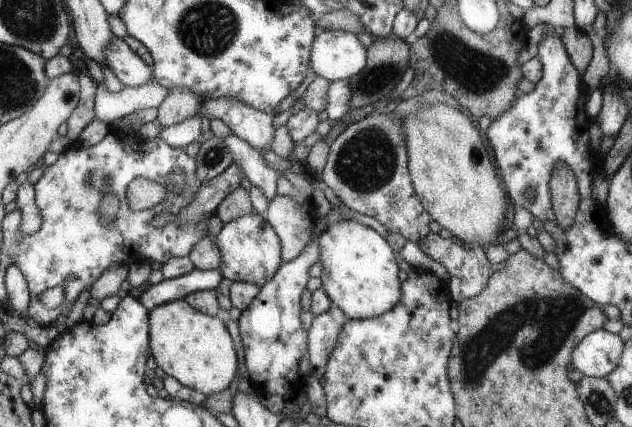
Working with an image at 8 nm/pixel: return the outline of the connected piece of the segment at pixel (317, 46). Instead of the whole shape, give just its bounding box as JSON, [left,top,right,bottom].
[308,30,367,80]

